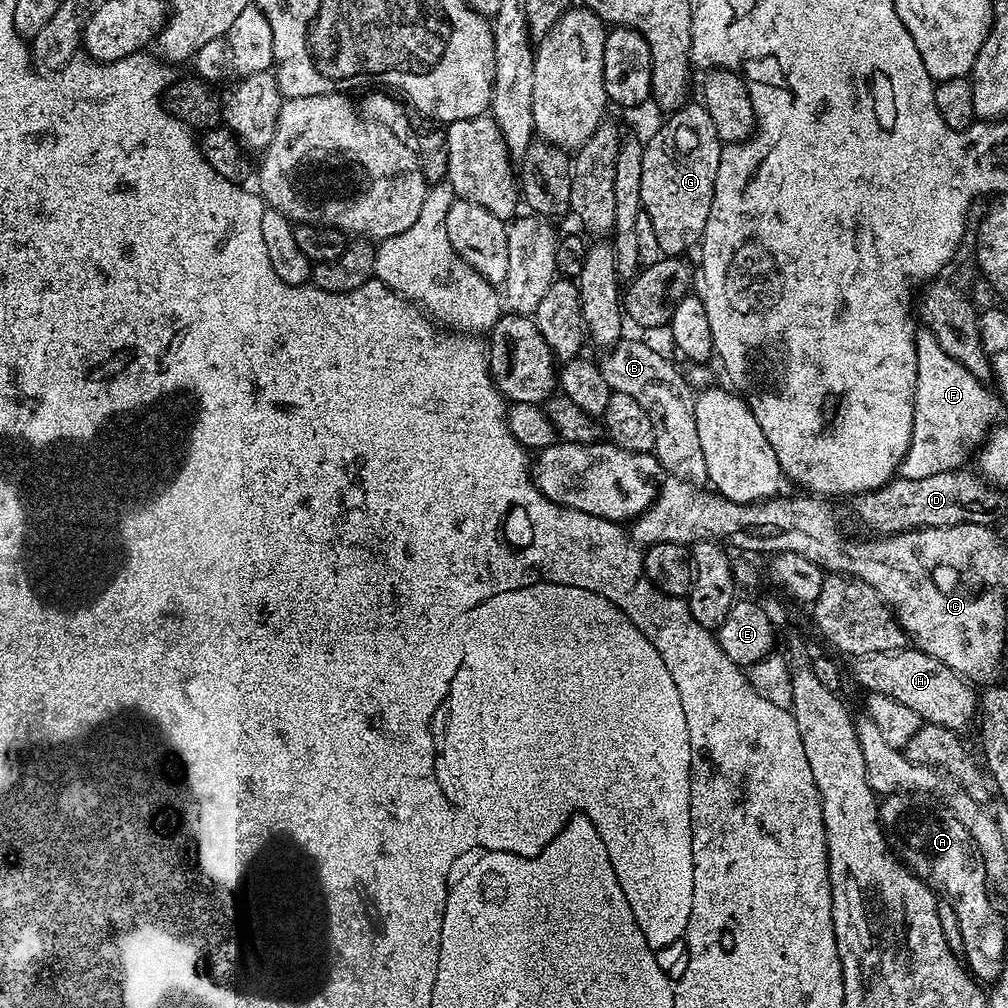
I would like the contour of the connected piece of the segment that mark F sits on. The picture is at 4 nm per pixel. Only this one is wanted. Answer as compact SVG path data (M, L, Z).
M927 330L916 333L916 389L914 426L910 446L898 469L905 480L930 478L930 474L954 472L965 467L968 455L983 445L987 435L1001 423L1006 404L983 380L974 378L966 366L954 362Z

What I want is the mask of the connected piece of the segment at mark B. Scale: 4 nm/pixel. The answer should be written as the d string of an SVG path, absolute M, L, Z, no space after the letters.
M621 339L602 360L604 377L613 392L630 394L646 410L654 426L656 446L654 455L667 475L679 480L689 480L700 486L707 481L706 454L698 443L698 422L694 418L696 396L685 373L675 368L662 353L640 340Z

